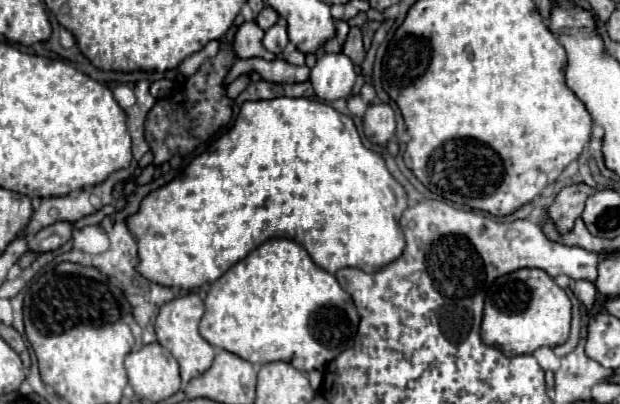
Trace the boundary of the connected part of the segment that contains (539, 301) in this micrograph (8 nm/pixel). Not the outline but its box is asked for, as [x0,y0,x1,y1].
[481,268,571,356]

